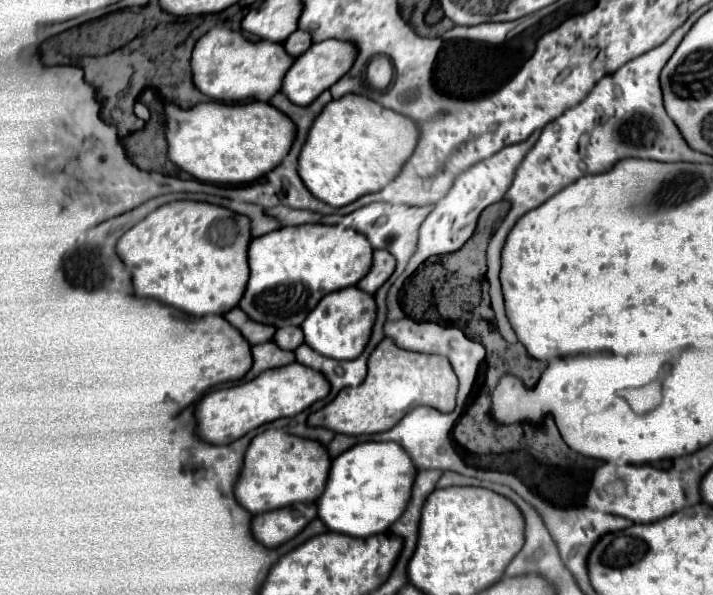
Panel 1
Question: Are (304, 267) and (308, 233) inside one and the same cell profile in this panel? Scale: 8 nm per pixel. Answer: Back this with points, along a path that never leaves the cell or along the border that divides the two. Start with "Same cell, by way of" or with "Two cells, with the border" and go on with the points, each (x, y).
Same cell, by way of (305, 255)

